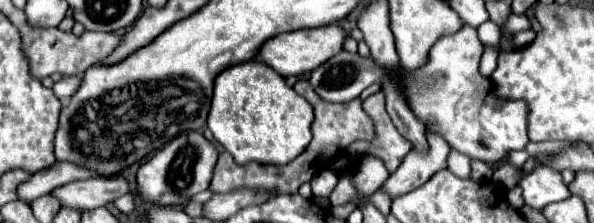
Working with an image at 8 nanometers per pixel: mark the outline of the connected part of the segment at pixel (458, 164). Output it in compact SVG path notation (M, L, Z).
M455 148L449 154L449 170L459 176L459 178L469 178L469 156L467 154L459 154Z

